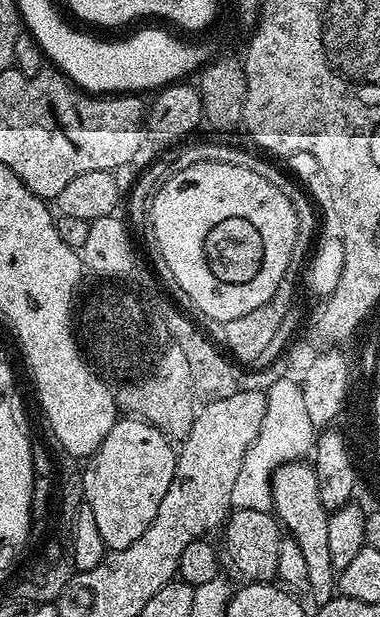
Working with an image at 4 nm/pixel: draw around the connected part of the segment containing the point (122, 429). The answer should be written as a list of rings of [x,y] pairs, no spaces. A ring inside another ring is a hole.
[[[133,415],[115,420],[112,431],[108,431],[104,443],[100,443],[98,450],[85,462],[86,470],[81,470],[80,473],[84,503],[92,507],[96,528],[100,531],[100,539],[104,539],[107,550],[132,547],[132,543],[136,543],[136,539],[140,539],[148,527],[152,527],[160,502],[168,492],[168,483],[172,483],[174,478],[177,462],[175,442],[154,425]]]

